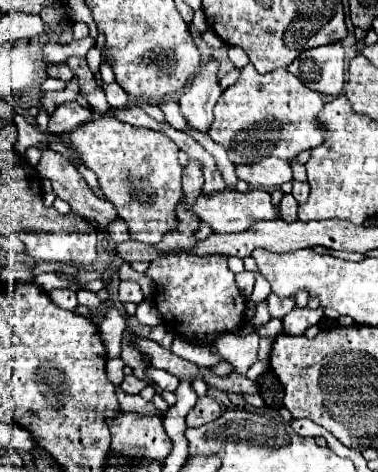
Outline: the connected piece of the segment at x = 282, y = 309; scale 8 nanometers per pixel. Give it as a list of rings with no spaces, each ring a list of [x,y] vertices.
[[[273,293],[267,297],[267,303],[269,303],[269,313],[271,313],[271,317],[275,317],[275,319],[283,319],[283,317],[295,307],[295,299],[293,299],[293,297],[279,299],[279,297],[273,295]]]

